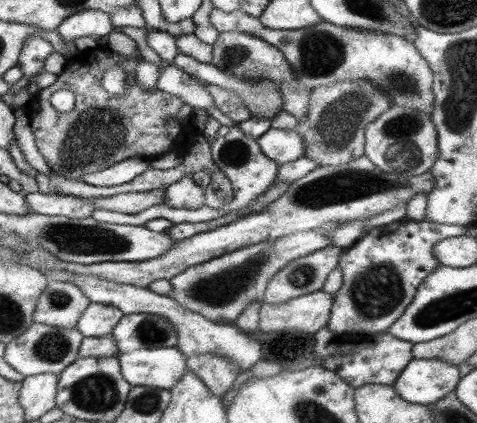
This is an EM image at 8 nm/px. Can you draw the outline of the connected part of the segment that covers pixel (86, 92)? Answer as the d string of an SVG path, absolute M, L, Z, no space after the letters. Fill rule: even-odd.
M100 43L99 46L94 47L94 49L88 49L83 51L76 50L74 53L73 58L68 60L67 63L64 65L62 72L56 77L56 81L54 83L48 85L46 88L40 89L36 96L33 103L29 103L27 105L27 113L28 118L30 118L30 129L32 129L32 135L34 135L35 145L38 149L40 155L42 155L42 160L46 161L46 165L54 171L54 173L58 173L58 175L62 175L66 177L66 179L74 179L74 180L82 180L82 175L87 175L88 173L92 173L94 171L98 171L100 169L108 168L112 166L112 164L116 164L122 160L126 160L128 158L138 157L140 160L145 161L152 161L153 158L158 157L160 155L168 154L170 152L183 152L186 151L186 148L182 149L181 146L175 146L170 143L170 139L166 137L166 122L168 122L168 118L174 118L186 133L190 133L192 136L195 136L196 133L193 131L192 126L190 125L190 114L192 114L192 107L188 106L188 104L184 104L180 98L176 98L176 96L172 96L172 94L168 94L168 92L162 92L158 89L150 89L150 91L144 91L142 87L138 87L138 78L136 74L136 60L138 60L138 50L135 51L134 55L132 55L132 59L125 59L124 57L118 55L111 49L105 46L104 43ZM112 65L118 65L118 67L122 67L124 69L124 73L126 73L126 90L124 90L124 94L122 96L114 96L114 94L108 94L102 86L100 86L100 77L102 77L102 73L108 69L108 67ZM60 89L68 89L74 93L74 108L70 110L70 112L56 112L52 106L50 106L50 102L48 99L53 92Z

